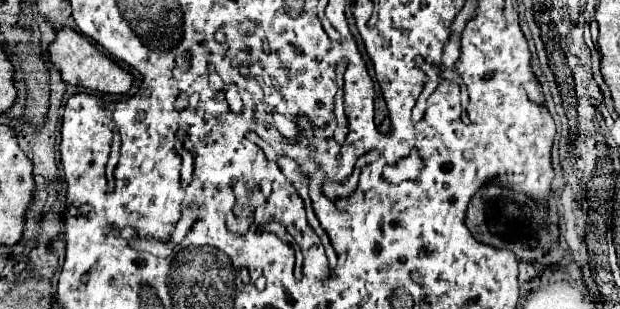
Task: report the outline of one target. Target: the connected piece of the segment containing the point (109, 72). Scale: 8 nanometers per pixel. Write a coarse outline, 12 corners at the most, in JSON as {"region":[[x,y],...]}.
{"region":[[73,28],[57,30],[51,62],[67,84],[127,94],[133,76]]}

